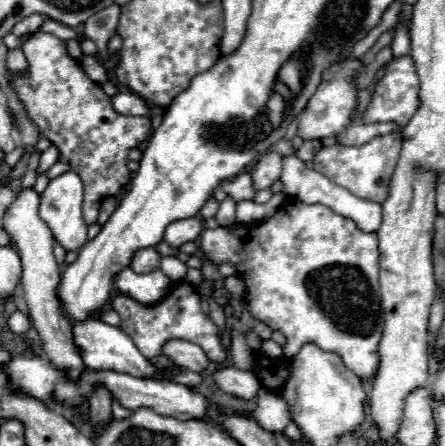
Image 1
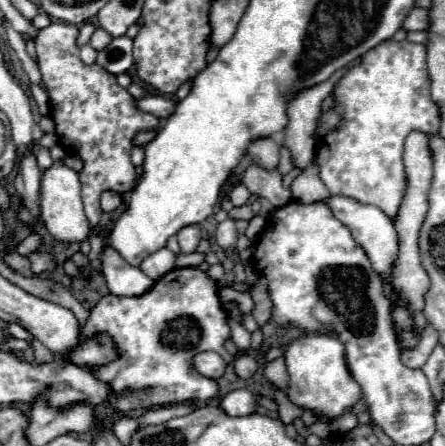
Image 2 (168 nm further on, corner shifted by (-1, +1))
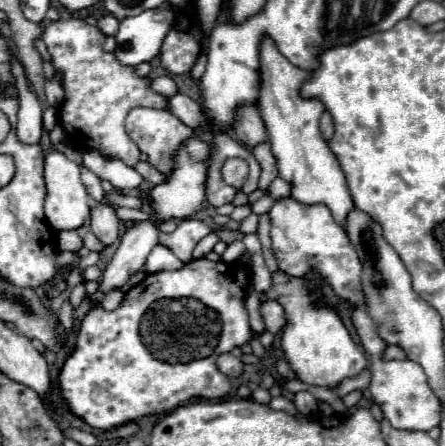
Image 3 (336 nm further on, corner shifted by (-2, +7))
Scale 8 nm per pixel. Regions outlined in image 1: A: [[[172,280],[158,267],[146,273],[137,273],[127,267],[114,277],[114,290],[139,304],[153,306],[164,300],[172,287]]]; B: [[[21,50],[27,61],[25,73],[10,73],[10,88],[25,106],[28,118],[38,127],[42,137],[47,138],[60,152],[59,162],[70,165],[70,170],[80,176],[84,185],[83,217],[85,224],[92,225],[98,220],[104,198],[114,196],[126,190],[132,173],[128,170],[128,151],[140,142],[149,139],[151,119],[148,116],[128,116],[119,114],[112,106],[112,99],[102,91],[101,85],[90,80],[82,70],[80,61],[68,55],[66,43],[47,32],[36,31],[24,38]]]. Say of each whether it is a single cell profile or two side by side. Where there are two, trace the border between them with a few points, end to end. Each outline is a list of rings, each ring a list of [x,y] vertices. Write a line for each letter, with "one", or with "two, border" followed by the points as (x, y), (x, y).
A: one
B: one

